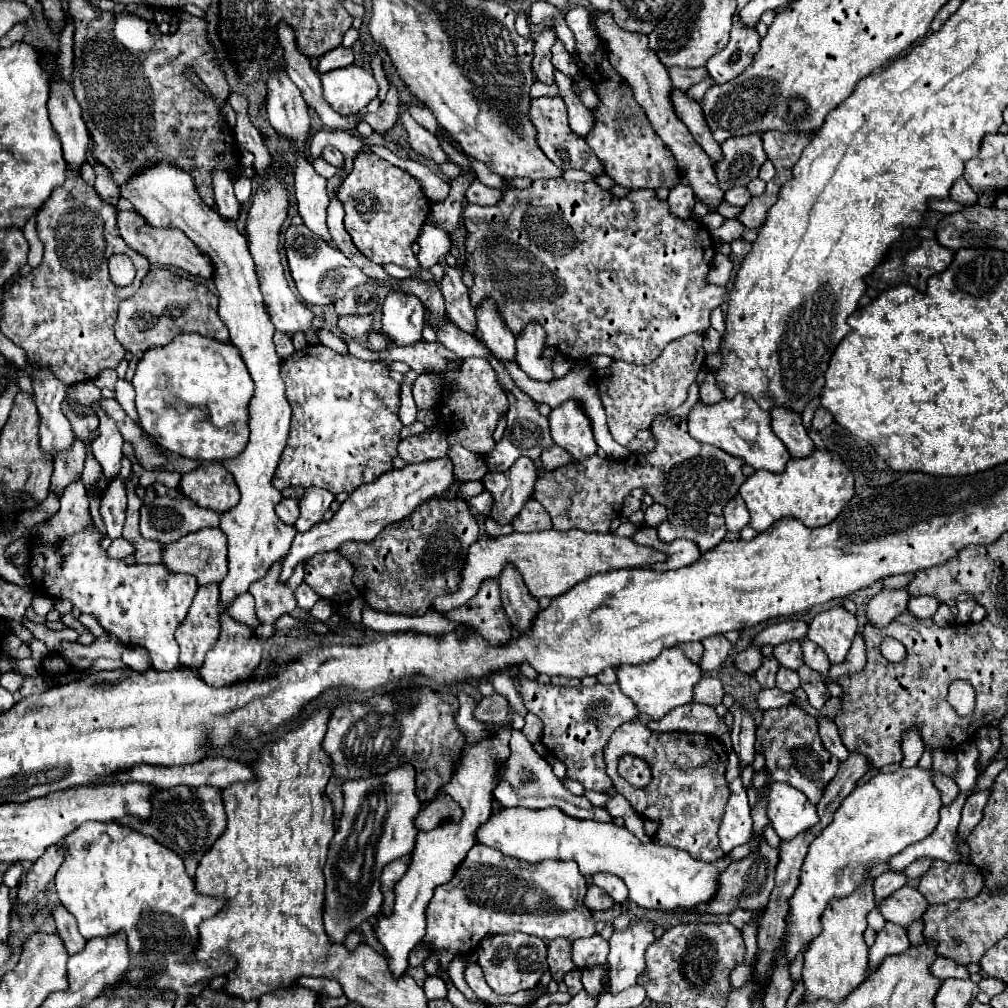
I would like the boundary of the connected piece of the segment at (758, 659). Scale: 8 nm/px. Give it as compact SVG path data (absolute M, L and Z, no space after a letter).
M752 645L752 647L748 647L746 651L738 653L738 657L736 657L736 667L738 667L740 671L744 671L744 673L754 673L754 671L762 665L762 659L764 659L762 651Z

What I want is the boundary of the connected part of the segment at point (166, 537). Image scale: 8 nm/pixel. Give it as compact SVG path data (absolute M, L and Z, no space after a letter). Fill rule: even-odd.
M154 497L150 503L142 503L140 507L140 535L144 539L154 539L162 545L170 545L176 543L180 537L200 531L204 527L218 527L220 523L220 515L216 511L208 511L208 509L200 509L196 507L196 503L192 503L192 499L188 497Z

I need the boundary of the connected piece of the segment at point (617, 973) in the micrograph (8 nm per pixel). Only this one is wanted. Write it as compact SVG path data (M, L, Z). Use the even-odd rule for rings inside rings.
M630 923L624 931L614 931L610 937L610 993L616 995L632 985L644 971L644 951L654 943L654 923Z

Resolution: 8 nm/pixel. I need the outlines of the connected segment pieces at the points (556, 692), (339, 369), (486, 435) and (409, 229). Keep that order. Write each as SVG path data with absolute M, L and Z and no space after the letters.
M522 677L522 697L524 707L542 719L542 743L562 763L566 763L570 779L580 781L588 791L604 793L614 789L612 779L606 775L604 745L622 723L638 717L636 705L620 691L618 683L598 683L594 687L556 687L538 685L536 681Z
M308 345L300 351L294 351L286 361L282 361L282 379L286 383L286 397L288 397L288 403L292 407L292 425L290 425L290 437L288 437L288 445L286 449L282 451L282 457L280 457L280 463L276 467L276 473L274 473L274 487L278 491L286 489L286 487L304 487L304 489L310 489L310 487L322 487L322 489L328 489L330 493L338 495L338 493L352 493L354 489L358 489L360 485L364 483L370 483L374 479L378 479L380 475L392 471L392 459L398 455L398 443L400 443L400 431L402 431L402 423L398 419L398 409L400 409L400 383L396 383L390 375L390 371L380 365L380 363L372 363L372 361L362 361L354 355L340 355L324 345Z
M464 359L458 369L448 369L434 375L442 385L442 399L438 405L438 427L446 433L448 445L460 443L464 449L480 457L488 455L488 451L494 449L492 433L500 417L508 411L508 397L496 371L484 359Z
M358 153L352 173L336 191L342 201L346 217L344 227L354 245L374 263L394 263L404 269L418 269L420 263L412 253L412 243L430 215L430 199L424 195L420 183L396 165L380 159L376 153Z

